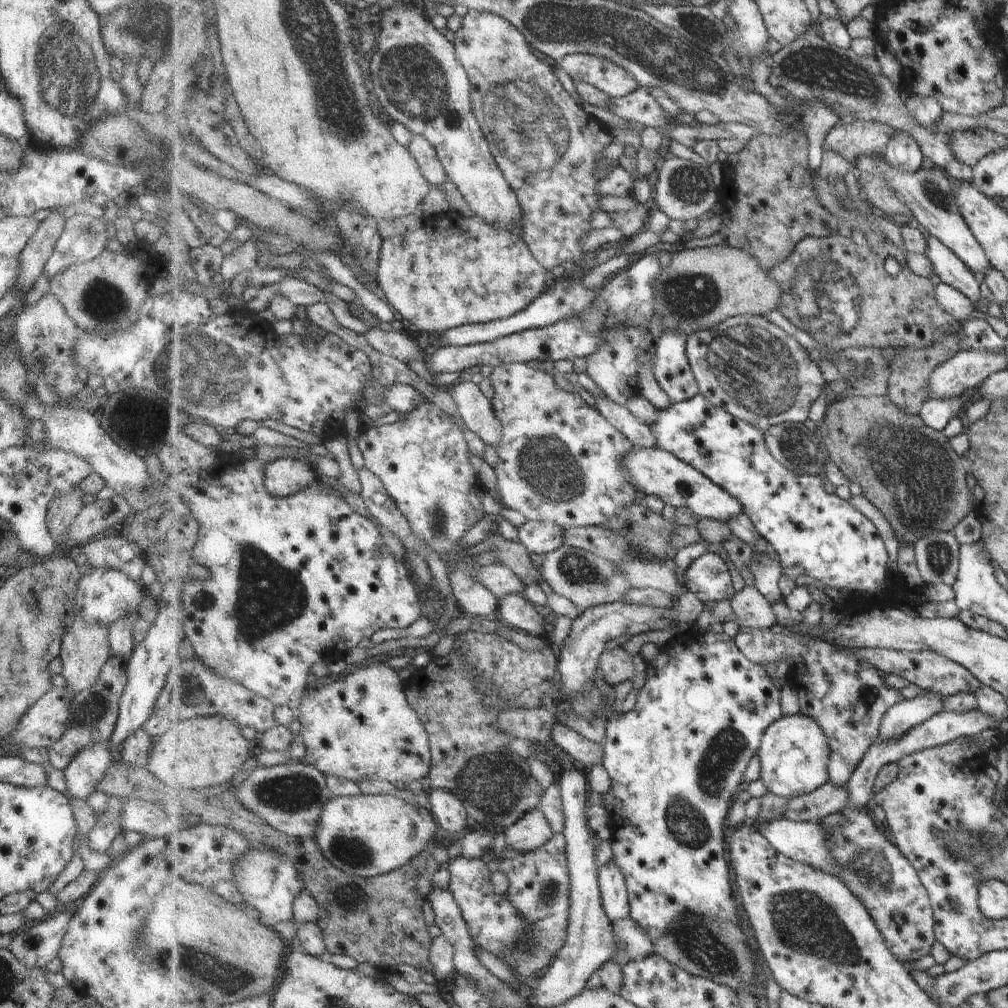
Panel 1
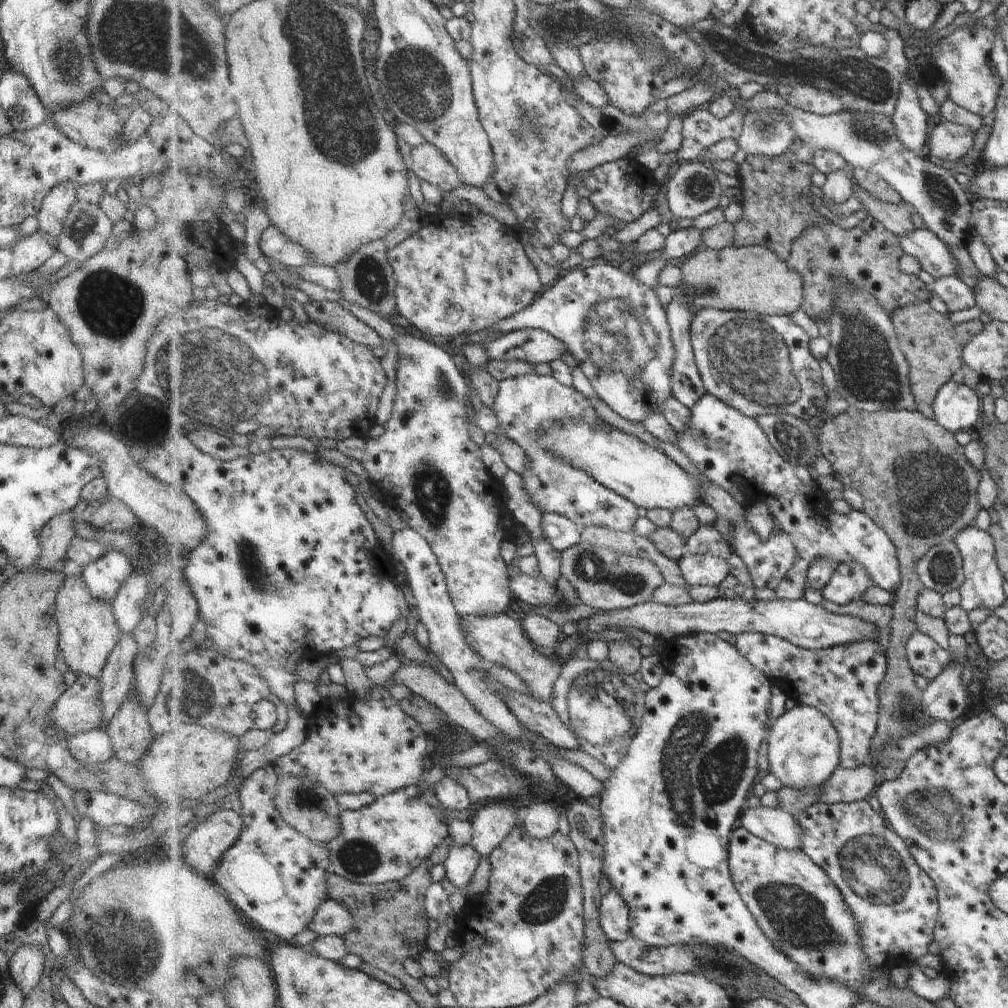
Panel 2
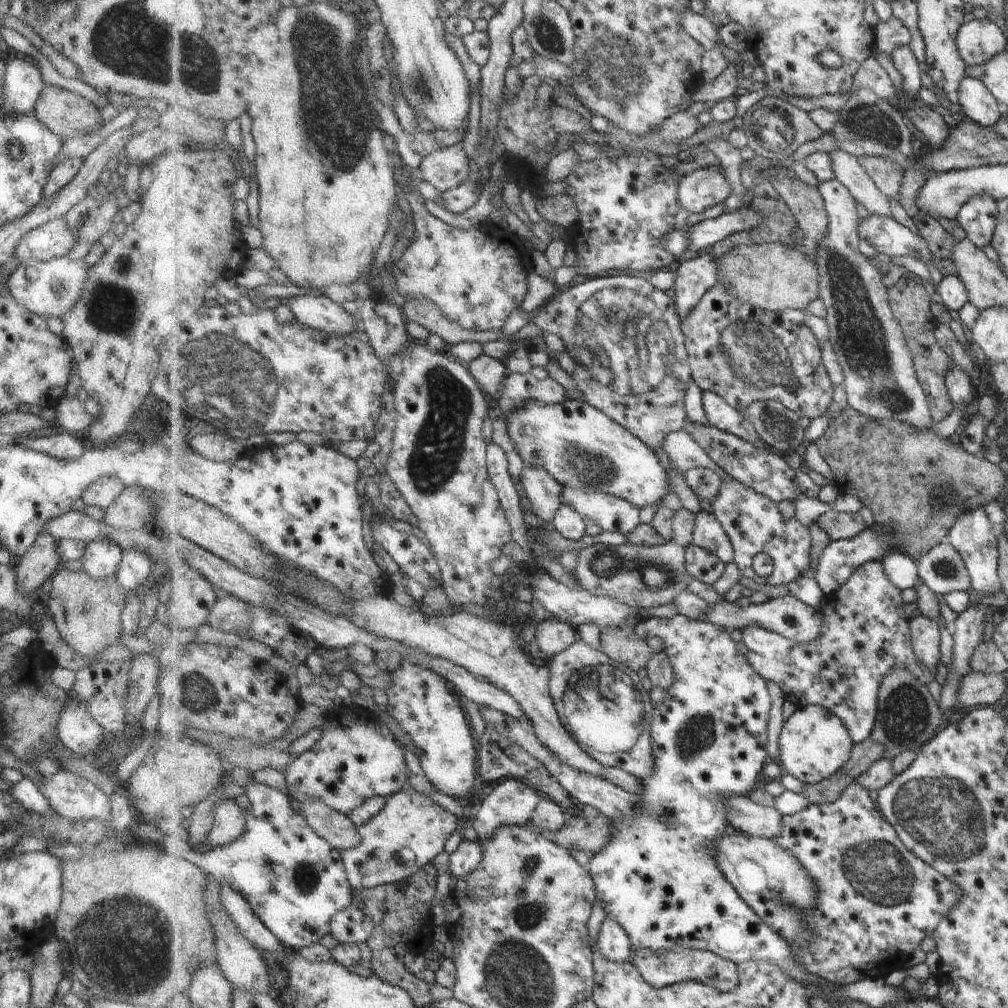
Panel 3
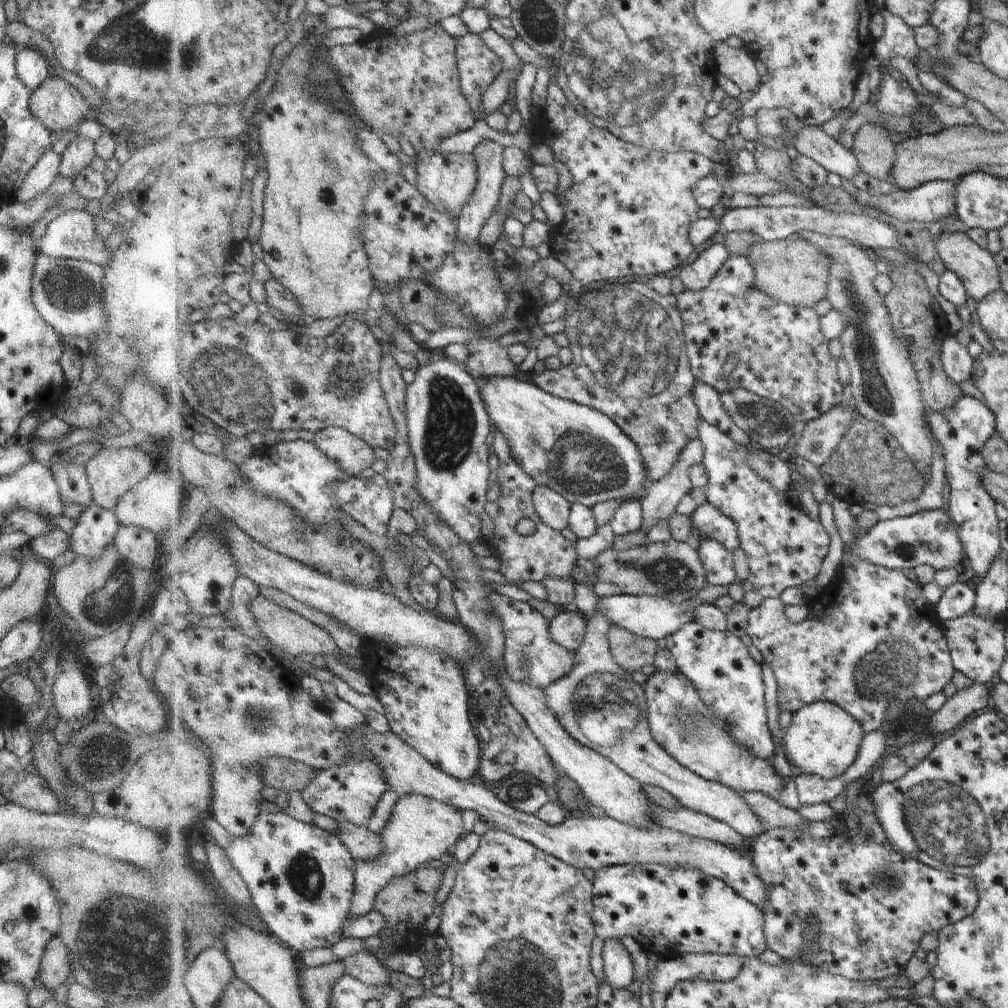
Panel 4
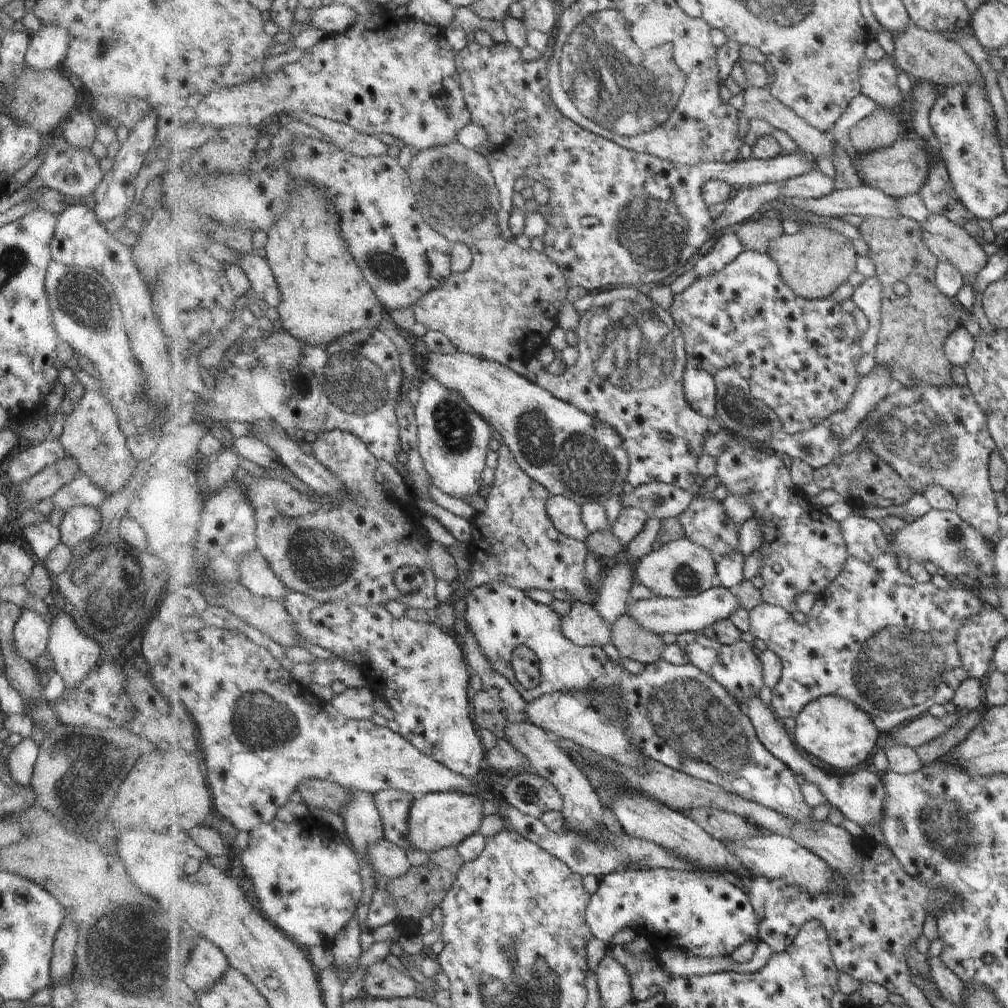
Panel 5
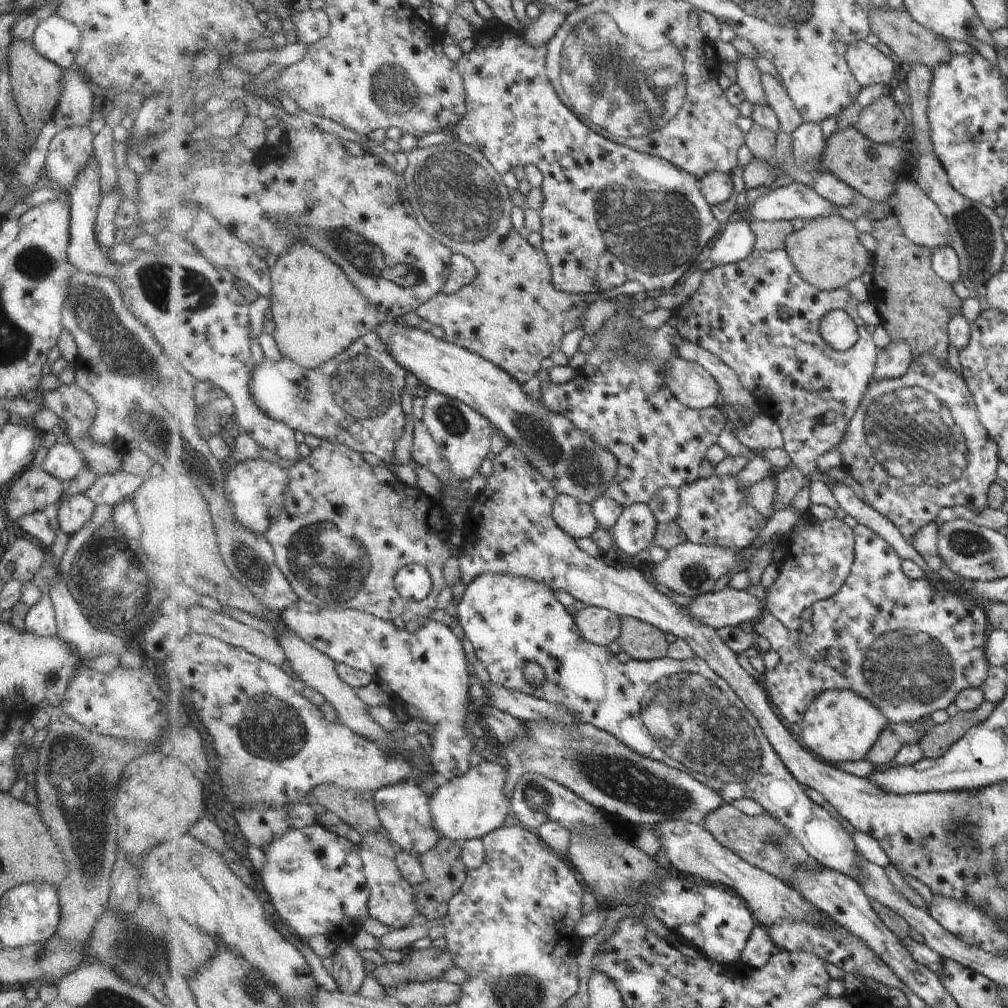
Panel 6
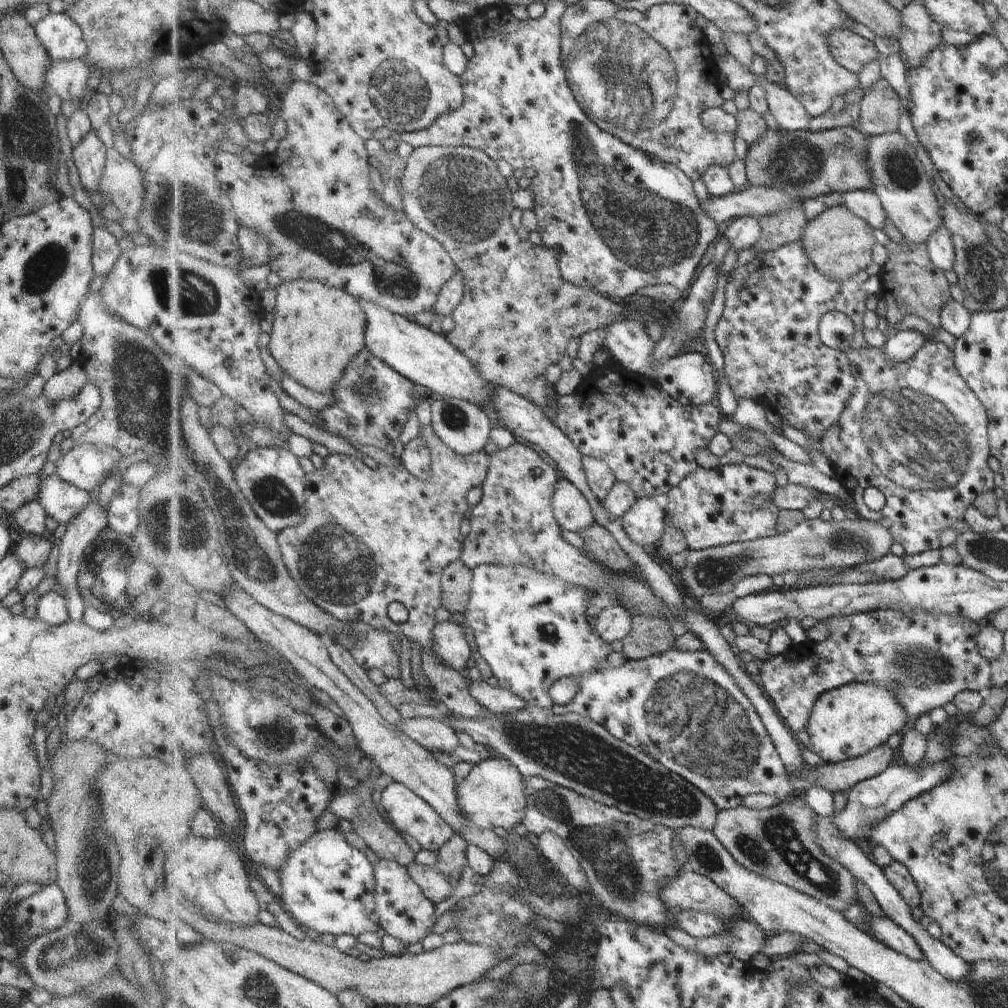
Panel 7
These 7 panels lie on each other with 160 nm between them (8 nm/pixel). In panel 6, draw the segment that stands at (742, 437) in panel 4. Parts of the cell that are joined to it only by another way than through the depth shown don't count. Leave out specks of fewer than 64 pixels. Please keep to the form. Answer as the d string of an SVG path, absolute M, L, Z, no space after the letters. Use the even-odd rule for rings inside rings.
M677 357L667 366L669 388L688 408L703 410L721 405L721 386L703 366Z

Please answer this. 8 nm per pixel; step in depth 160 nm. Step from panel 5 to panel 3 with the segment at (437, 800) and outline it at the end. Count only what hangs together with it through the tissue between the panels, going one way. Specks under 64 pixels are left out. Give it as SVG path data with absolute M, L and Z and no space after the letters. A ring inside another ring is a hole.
M403 790L387 796L387 805L367 824L357 827L361 844L339 850L344 858L345 872L354 890L377 888L401 883L421 868L432 864L445 850L445 842L459 828L459 818L417 790Z

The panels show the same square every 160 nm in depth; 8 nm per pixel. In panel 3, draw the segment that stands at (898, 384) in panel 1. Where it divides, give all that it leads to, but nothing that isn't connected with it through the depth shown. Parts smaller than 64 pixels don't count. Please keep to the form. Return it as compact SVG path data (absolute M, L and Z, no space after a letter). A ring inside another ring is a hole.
M903 277L895 286L888 288L888 294L896 320L900 322L901 327L904 329L905 339L912 352L917 377L925 393L928 394L928 404L932 410L932 418L935 423L938 423L945 420L955 410L945 384L945 377L949 370L953 368L955 362L937 344L934 328L937 328L938 322L935 320L935 316L931 314L929 287L924 283L915 284L915 280Z

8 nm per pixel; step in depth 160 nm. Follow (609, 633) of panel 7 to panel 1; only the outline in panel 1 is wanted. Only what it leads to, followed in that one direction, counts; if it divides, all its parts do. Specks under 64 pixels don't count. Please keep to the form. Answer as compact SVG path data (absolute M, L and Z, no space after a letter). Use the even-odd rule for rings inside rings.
M509 594L499 598L500 609L498 618L511 629L524 631L529 635L546 638L543 611L533 605L525 594Z

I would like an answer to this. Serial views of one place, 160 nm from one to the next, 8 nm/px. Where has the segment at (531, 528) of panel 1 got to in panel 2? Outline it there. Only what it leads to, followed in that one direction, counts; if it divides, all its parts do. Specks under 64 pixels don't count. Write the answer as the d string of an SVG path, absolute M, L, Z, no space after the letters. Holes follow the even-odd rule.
M559 513L543 515L542 530L557 551L563 553L582 541L582 529L569 517Z

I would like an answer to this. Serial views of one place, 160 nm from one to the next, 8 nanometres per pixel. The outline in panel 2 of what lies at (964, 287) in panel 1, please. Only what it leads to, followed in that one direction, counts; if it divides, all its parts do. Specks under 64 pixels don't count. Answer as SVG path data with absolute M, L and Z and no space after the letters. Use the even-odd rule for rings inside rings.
M930 229L916 230L898 237L902 250L913 256L924 271L935 280L955 275L958 272L957 258L950 253L949 246L944 244Z

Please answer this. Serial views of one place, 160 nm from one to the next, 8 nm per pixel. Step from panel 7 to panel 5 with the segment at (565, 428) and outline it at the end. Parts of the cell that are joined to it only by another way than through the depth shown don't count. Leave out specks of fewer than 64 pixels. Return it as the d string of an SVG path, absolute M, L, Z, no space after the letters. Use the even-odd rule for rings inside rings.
M636 287L612 288L593 295L588 311L579 312L580 320L574 331L578 337L577 348L580 355L578 363L570 366L559 376L542 369L535 374L535 384L553 393L558 399L571 403L583 412L599 418L601 422L617 429L624 440L630 463L628 482L623 493L632 493L644 484L661 481L690 489L700 474L698 464L705 454L705 443L722 428L720 420L698 413L687 400L684 393L684 376L688 365L686 340L681 326L677 324L670 310L653 302L649 296L639 292Z

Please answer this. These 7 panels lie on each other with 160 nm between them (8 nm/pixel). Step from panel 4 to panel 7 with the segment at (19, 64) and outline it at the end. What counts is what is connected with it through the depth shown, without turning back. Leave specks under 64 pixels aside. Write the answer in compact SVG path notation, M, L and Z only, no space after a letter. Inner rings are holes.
M48 12L46 16L43 16L35 26L34 34L39 40L39 43L47 55L50 57L50 60L53 62L59 62L59 60L73 60L73 59L83 59L86 50L86 44L83 40L82 33L80 32L79 26L69 18L65 16L62 12Z

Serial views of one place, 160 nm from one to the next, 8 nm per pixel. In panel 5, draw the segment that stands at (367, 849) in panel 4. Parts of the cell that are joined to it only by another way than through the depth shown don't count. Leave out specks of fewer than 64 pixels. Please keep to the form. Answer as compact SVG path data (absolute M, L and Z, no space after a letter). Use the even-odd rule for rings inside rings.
M387 838L370 846L368 857L371 859L373 870L379 871L387 879L405 876L412 867L409 865L406 849L397 846Z

